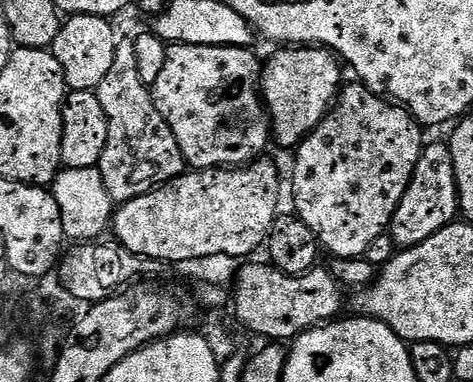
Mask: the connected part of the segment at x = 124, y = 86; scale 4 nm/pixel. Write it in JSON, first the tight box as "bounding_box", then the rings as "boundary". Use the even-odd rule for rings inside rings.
{"bounding_box":[95,41,187,204],"boundary":[[[118,41],[115,60],[95,93],[99,104],[103,104],[103,112],[107,112],[107,144],[99,169],[114,204],[135,200],[186,173],[187,163],[175,140],[175,132],[171,132],[167,120],[159,116],[152,89],[146,87],[139,76],[132,41]]]}

